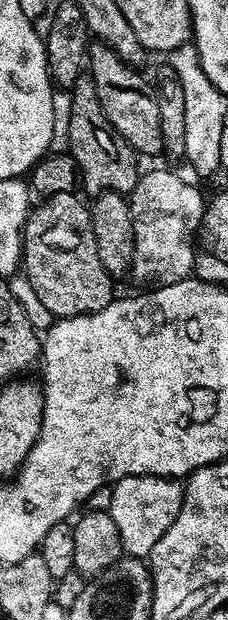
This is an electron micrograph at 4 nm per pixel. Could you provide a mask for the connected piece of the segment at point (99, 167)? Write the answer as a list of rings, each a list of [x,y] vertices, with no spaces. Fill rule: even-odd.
[[[85,72],[70,88],[70,120],[68,132],[67,153],[78,164],[80,180],[83,189],[89,190],[89,195],[105,194],[113,190],[116,194],[127,195],[133,188],[138,177],[136,161],[138,155],[132,145],[119,134],[106,120],[106,112],[102,112],[102,104],[98,100],[98,88],[94,88],[92,75]]]

